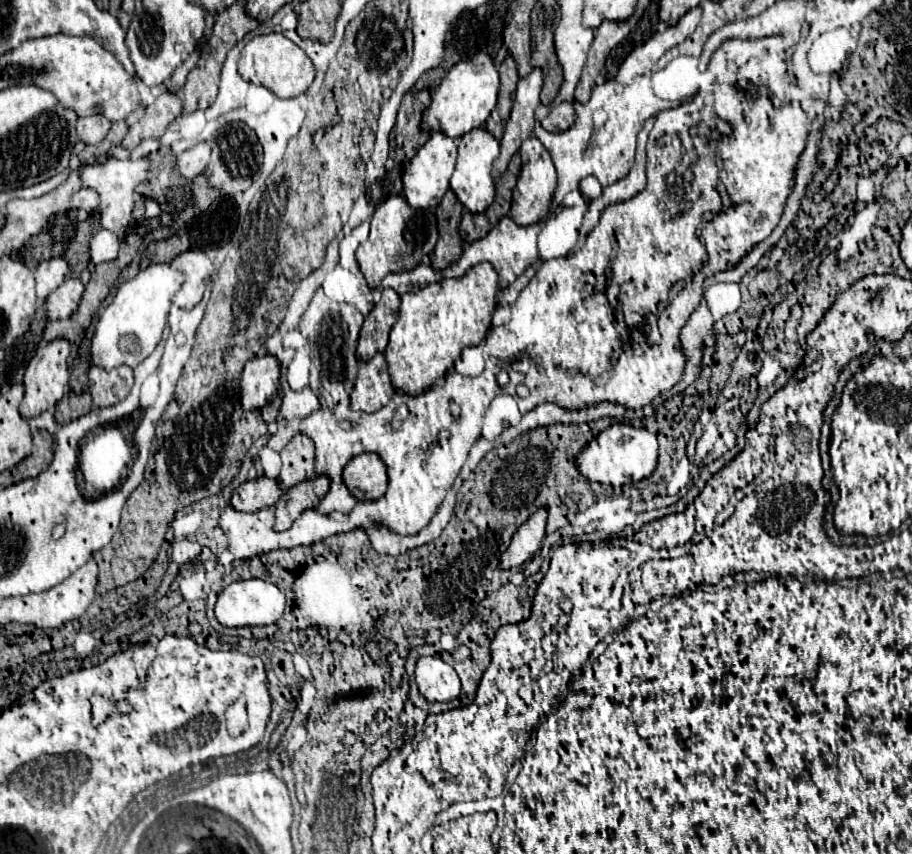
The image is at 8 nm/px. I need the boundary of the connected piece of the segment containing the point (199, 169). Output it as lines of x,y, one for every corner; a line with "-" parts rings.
198,143
196,147
178,155
178,171
186,179
194,179
196,175
204,173
204,169
208,167
208,161
210,161
210,145

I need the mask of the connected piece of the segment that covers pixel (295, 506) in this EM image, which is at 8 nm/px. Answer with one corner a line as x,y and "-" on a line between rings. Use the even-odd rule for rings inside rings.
316,477
310,481
304,481
292,489
288,489
280,501
276,503
276,521
274,531
286,531
292,527
292,523
304,513
306,509
316,509
320,499
328,491
328,477

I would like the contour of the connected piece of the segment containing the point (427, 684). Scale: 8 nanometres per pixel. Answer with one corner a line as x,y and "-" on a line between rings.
420,657
416,663
416,681
428,701
452,701
462,689
454,667
440,657

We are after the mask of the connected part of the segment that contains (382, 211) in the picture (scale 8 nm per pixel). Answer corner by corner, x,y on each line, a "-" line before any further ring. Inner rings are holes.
390,197
386,203
382,203
376,209
376,213
372,217
370,237
356,251
356,261
360,265
360,271
364,273
368,287
376,289
390,271
402,273
402,271
410,271
410,269
418,267
434,251
436,239
438,239
436,221
430,215
410,209
402,197
-
404,231
406,231
406,241
404,241

